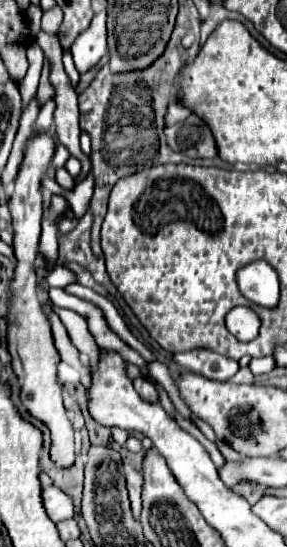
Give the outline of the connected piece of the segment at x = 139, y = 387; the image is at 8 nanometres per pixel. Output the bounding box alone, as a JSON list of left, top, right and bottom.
[133,377,159,401]

